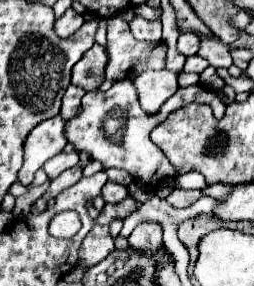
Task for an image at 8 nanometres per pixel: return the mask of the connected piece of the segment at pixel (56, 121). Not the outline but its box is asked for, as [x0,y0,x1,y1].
[18,115,68,185]

